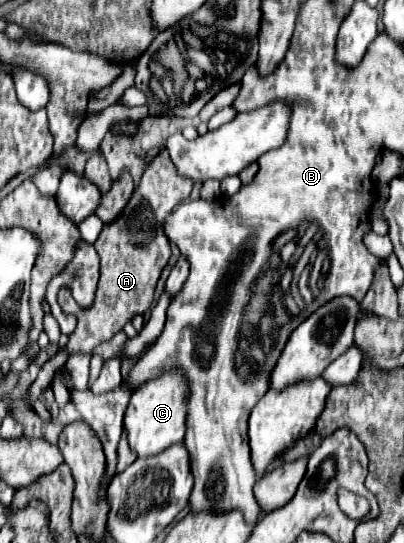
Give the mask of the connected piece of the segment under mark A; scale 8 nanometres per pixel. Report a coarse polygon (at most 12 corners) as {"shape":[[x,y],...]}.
{"shape":[[165,149],[95,241],[101,277],[69,343],[29,405],[73,351],[91,353],[151,307],[171,257],[163,223],[189,197]]}

